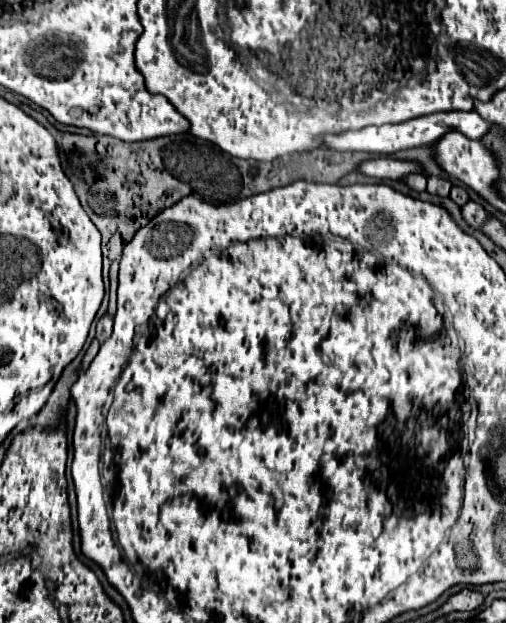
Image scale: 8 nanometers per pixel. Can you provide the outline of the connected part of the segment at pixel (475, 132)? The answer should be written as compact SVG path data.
M475 110L461 114L431 114L425 118L415 118L403 124L385 124L385 126L367 126L357 132L343 132L337 136L325 136L325 142L333 150L361 150L369 154L395 154L399 150L431 146L439 142L447 132L461 132L469 140L481 140L489 132L489 122L483 120Z

